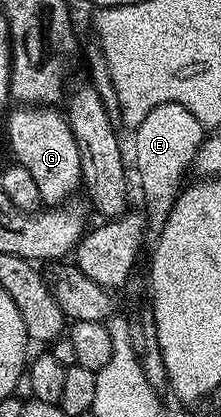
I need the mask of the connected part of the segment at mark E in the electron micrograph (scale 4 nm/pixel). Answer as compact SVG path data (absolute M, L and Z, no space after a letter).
M161 104L157 108L153 108L153 112L149 112L149 116L145 116L145 120L141 120L141 124L134 127L135 134L135 166L133 162L133 170L139 173L139 182L143 185L143 198L147 201L146 213L152 214L156 220L162 220L167 217L171 211L171 203L179 197L181 193L181 185L179 181L183 178L183 173L189 170L194 163L199 145L203 143L205 137L205 128L197 120L197 116L193 116L193 112L189 112L189 108L185 108L181 104Z

